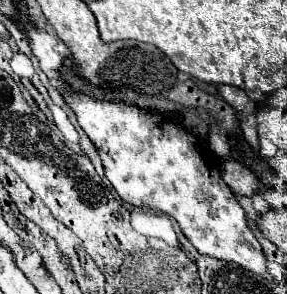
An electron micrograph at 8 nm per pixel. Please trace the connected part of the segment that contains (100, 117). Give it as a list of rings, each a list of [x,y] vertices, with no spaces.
[[[23,24],[21,32],[27,38],[33,56],[39,60],[39,68],[49,76],[51,84],[63,94],[65,102],[77,114],[79,126],[91,138],[103,160],[107,180],[113,184],[123,202],[139,208],[161,210],[173,216],[185,238],[199,254],[235,262],[241,268],[269,278],[267,260],[247,226],[243,208],[221,178],[219,166],[205,160],[193,134],[185,132],[177,124],[163,124],[157,116],[135,106],[127,106],[123,102],[101,102],[73,92],[59,76],[63,58],[55,52],[57,38],[35,24]]]

